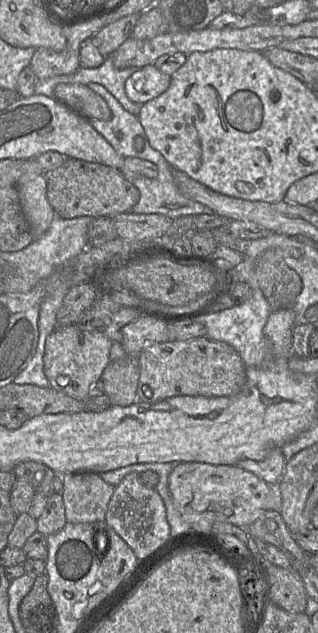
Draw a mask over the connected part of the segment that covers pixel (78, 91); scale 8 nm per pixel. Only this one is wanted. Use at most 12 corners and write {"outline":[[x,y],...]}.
{"outline":[[61,83],[54,97],[88,119],[110,120],[88,85]]}

